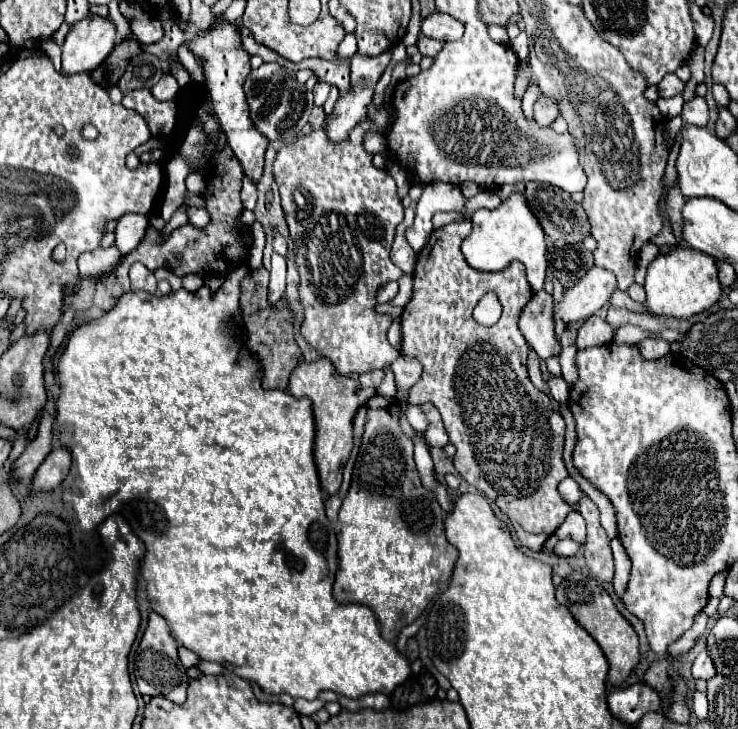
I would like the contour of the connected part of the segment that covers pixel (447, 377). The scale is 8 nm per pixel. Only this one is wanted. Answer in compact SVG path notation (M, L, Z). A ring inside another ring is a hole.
M470 220L446 224L432 232L428 244L418 254L414 270L414 296L402 314L402 354L418 358L422 364L422 376L410 390L410 404L432 402L440 410L450 442L456 446L454 466L458 474L486 494L488 500L492 500L504 514L508 514L522 546L538 550L546 540L528 540L528 534L548 538L566 518L566 514L576 508L576 504L568 504L558 492L558 484L568 476L562 460L566 426L564 418L552 408L552 400L530 382L526 372L530 344L518 328L518 318L532 298L532 288L526 280L524 264L512 262L500 272L474 270L468 266L460 250L462 240L470 232ZM490 290L500 298L502 316L494 326L482 326L472 318L472 310Z

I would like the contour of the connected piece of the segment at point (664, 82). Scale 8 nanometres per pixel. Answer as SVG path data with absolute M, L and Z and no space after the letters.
M676 74L664 76L664 78L658 82L658 94L660 94L660 98L678 96L678 94L684 92L684 88L686 88L686 84L684 84Z

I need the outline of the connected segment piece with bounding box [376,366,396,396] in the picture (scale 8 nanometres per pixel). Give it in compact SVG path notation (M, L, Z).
M386 366L384 368L384 380L380 384L380 388L376 390L376 394L384 394L384 396L396 396L396 388L394 388L394 374L392 374L392 368Z

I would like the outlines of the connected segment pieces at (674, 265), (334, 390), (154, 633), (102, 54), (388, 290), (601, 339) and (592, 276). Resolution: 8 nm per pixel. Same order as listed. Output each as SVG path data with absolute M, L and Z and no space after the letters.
M676 246L672 252L658 256L648 266L648 276L644 290L648 294L646 308L654 316L674 316L674 318L690 318L696 316L710 306L714 306L722 294L722 286L718 282L716 260L708 254L702 254L688 246Z
M318 358L314 362L302 362L294 368L294 374L290 374L290 394L296 398L310 398L316 418L316 466L320 474L320 482L326 494L338 492L342 484L342 468L352 452L354 446L354 416L362 404L374 394L366 392L358 380L352 380L350 376L340 376L332 362L328 358Z
M152 612L146 632L142 636L142 642L138 646L138 664L136 664L136 684L140 688L142 694L148 696L164 696L168 700L172 700L174 704L182 704L186 700L186 688L190 684L190 676L186 674L186 668L182 666L180 658L178 658L178 644L174 640L174 636L170 634L168 622Z
M88 14L84 20L70 26L62 44L64 74L92 72L106 60L116 42L116 24L108 18Z
M390 282L390 284L382 286L382 290L378 292L378 304L390 302L396 294L398 294L398 282Z
M592 316L580 326L576 344L578 344L578 350L584 350L596 344L606 344L610 340L612 340L612 328L608 326L608 322L604 322L598 316Z
M594 266L578 284L564 292L562 302L554 308L554 316L560 316L564 324L576 324L586 316L596 314L616 288L614 272Z

